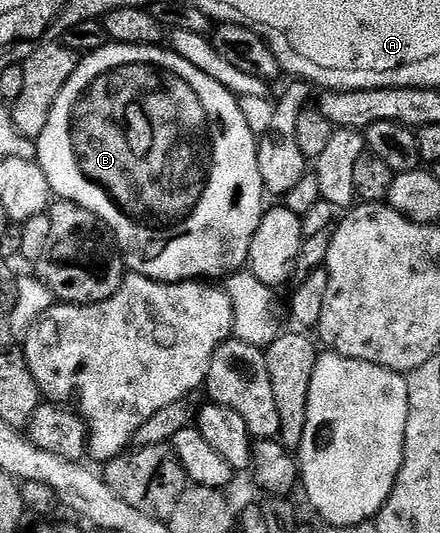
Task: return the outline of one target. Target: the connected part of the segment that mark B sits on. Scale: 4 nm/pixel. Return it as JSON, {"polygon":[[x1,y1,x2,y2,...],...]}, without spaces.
{"polygon":[[107,44,101,50,96,50,93,54,84,54,80,59,80,67,74,72,74,76,70,76,70,80,66,80,66,88,62,88,62,92,58,96,58,100,54,104,54,108,50,112,50,120,46,124,46,128,42,132,40,138,35,139,37,152,39,154,38,161,42,172,46,172,46,180,50,180,50,188,53,195,57,199,73,202,82,208,89,210,91,214,96,214,101,222,108,227,116,236,117,242,120,244,120,253,124,255,124,265,133,274,141,274,147,278,152,278,155,282,190,282,193,280,224,280,235,274,237,271,243,271,248,264,250,256,250,240,254,240,254,232,258,232,258,224,262,220,266,209,266,191,262,184,262,172,258,172,258,137,250,130,246,124,246,118,239,108,240,99,236,95,231,94,226,88,222,88,222,84,218,84,218,80,210,80,210,76,206,76,206,72,198,72,198,68,194,68,194,64,182,60,182,56,178,56,171,48,161,48,160,46,118,46,115,44]]}

